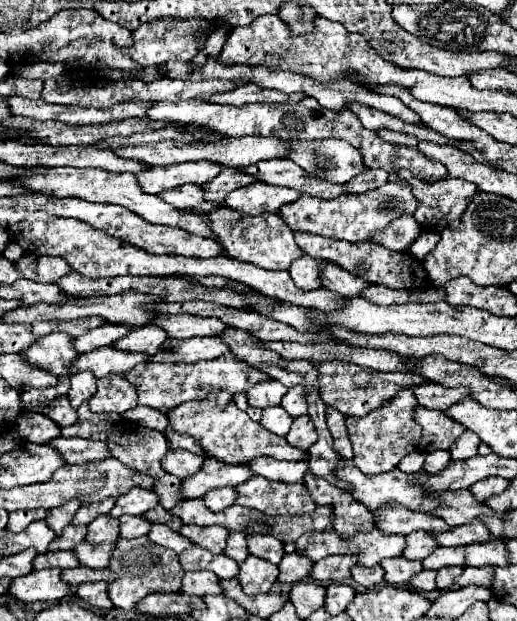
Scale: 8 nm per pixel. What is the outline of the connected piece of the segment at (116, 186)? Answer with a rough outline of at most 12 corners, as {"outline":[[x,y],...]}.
{"outline":[[48,168],[16,180],[32,192],[120,204],[152,224],[220,244],[208,214],[144,194],[134,174]]}

